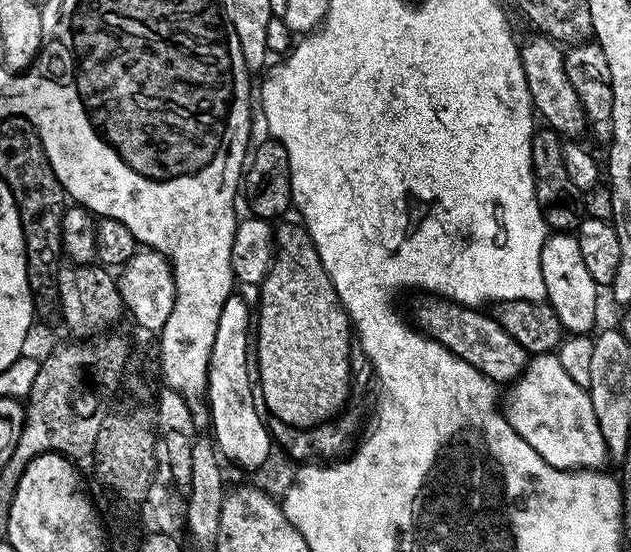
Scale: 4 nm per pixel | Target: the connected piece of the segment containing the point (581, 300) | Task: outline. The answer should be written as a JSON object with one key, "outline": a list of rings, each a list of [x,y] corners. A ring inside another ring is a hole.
{"outline":[[[571,232],[548,233],[541,248],[541,276],[545,280],[546,302],[557,312],[564,331],[568,335],[586,334],[595,322],[599,310],[600,287],[595,285],[593,276],[585,269],[585,259],[581,257],[581,244]]]}

